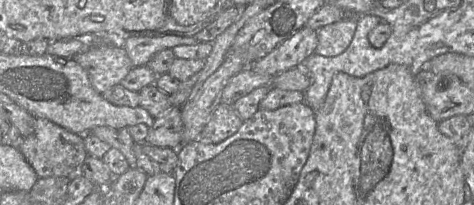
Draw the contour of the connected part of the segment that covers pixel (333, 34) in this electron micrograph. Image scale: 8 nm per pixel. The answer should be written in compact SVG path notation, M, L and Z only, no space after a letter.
M347 16L317 30L315 54L334 57L344 52L350 45L357 27L358 16Z

